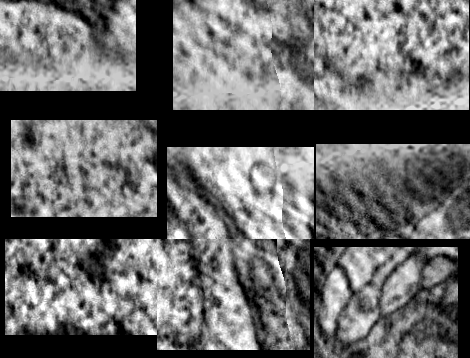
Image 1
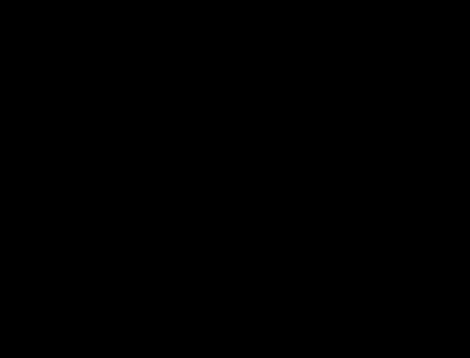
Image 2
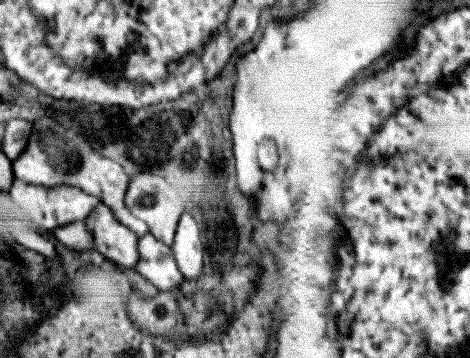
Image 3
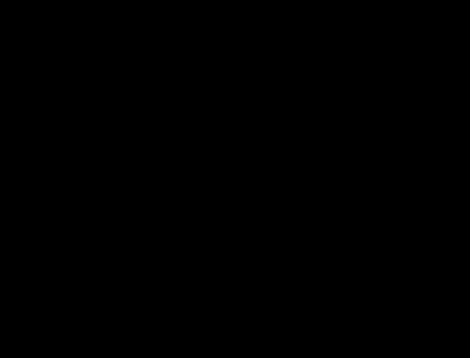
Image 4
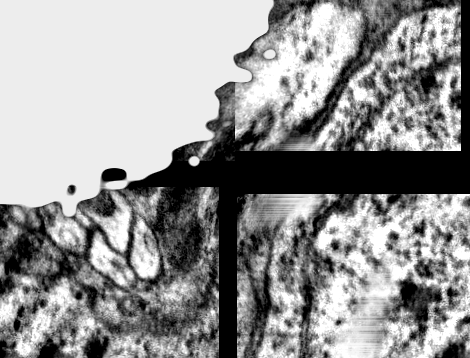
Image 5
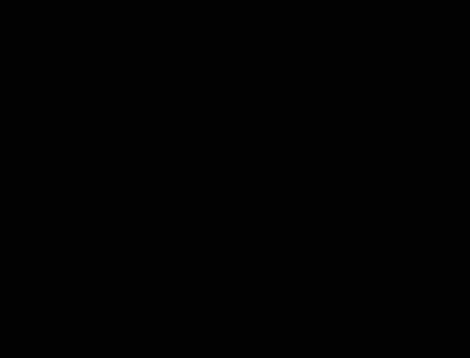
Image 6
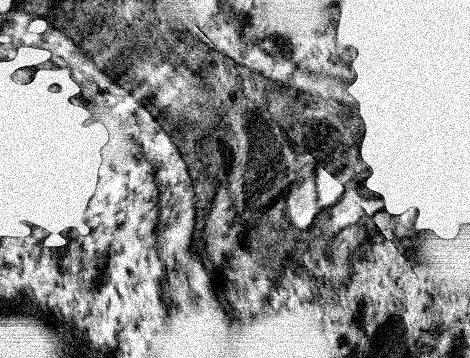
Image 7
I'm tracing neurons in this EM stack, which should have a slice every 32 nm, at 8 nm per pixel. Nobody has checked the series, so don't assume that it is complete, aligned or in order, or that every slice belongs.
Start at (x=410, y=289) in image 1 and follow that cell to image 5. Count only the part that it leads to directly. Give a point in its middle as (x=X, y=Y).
(x=59, y=227)

